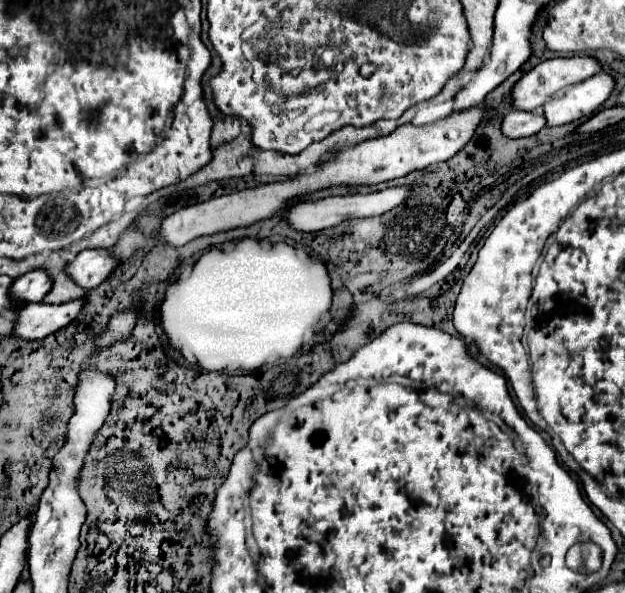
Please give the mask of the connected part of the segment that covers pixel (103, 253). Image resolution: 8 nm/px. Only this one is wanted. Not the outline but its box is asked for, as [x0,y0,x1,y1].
[66,249,116,289]

